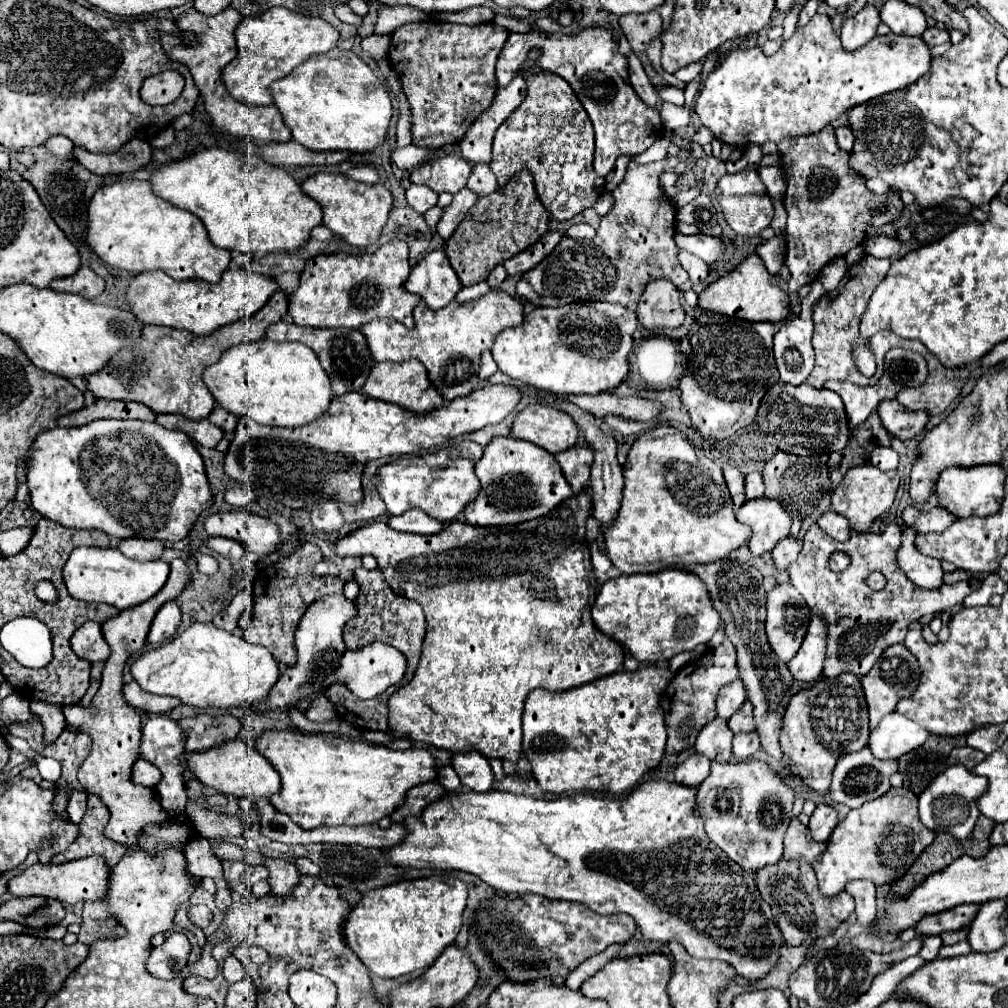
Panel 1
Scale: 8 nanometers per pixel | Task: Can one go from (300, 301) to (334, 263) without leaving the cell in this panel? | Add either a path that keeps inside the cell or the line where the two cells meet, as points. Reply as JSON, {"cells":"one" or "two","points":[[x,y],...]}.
{"cells":"one","points":[[307,290],[318,279]]}

